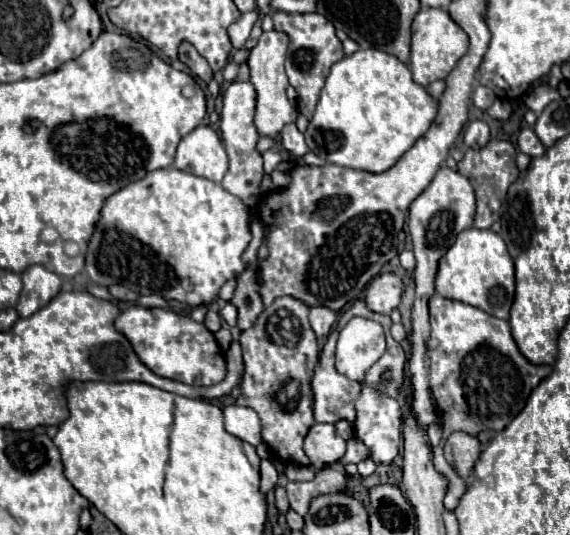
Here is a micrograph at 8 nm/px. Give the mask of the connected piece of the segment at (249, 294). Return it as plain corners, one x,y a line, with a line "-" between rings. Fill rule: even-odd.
258,263
248,267
242,275
238,275
236,293
230,299
238,307
238,329
244,331
254,325
256,317
262,313
262,299
258,295

